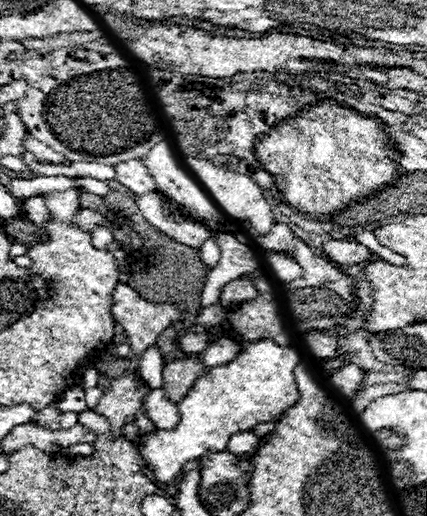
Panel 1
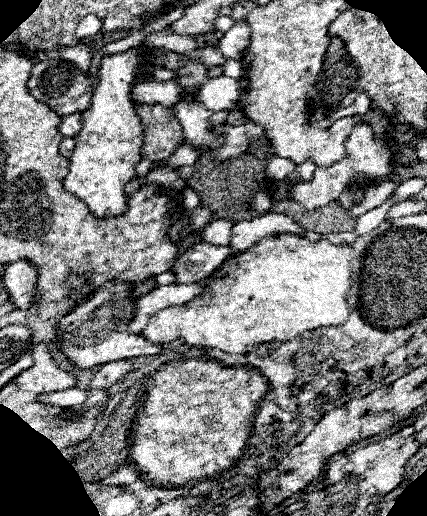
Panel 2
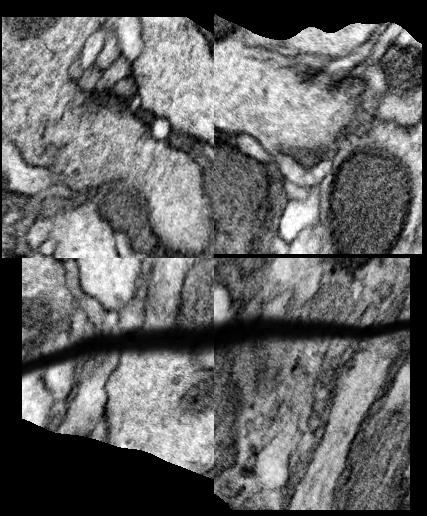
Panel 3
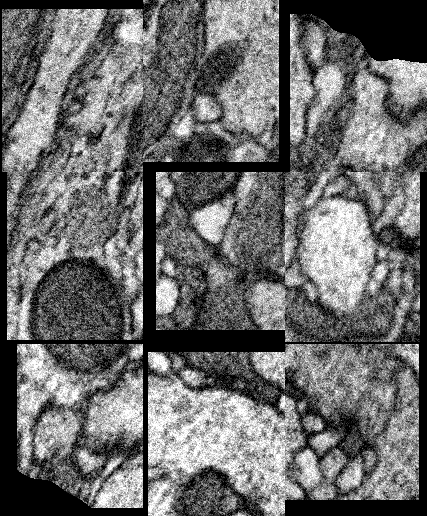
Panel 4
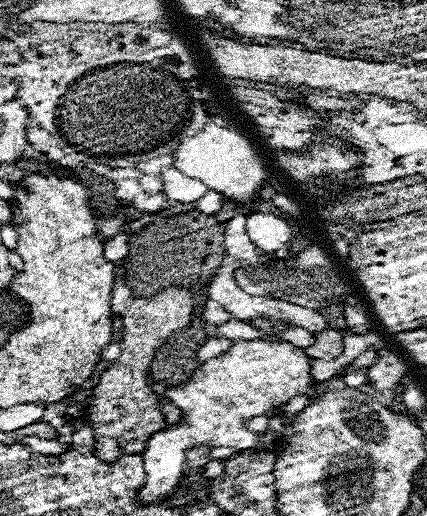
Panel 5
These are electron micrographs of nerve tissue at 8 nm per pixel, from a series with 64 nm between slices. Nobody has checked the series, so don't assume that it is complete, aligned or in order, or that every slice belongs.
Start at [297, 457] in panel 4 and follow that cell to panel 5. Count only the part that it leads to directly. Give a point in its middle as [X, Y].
[13, 419]

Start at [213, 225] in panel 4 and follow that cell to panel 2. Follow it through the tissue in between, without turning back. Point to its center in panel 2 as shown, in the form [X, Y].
[166, 296]

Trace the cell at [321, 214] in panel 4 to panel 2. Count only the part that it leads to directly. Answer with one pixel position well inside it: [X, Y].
[108, 146]

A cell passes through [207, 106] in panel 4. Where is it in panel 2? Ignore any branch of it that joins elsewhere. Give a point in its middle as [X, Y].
[110, 373]

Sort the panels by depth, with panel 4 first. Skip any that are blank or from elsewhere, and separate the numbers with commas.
4, 3, 5, 1, 2

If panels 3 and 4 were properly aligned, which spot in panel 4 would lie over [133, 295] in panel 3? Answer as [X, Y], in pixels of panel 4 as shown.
[309, 222]

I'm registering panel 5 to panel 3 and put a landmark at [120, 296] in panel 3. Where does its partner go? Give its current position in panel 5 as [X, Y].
[292, 351]

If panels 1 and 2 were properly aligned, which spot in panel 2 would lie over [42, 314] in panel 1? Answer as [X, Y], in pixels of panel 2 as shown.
[310, 83]

